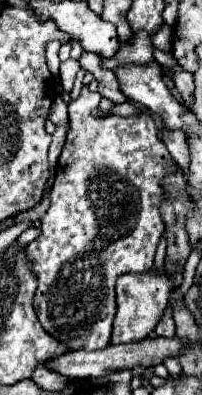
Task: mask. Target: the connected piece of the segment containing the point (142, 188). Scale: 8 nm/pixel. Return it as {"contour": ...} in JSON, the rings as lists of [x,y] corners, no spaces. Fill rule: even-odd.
{"contour":[[[84,85],[80,92],[80,98],[72,100],[68,104],[70,128],[68,128],[68,138],[66,138],[64,150],[62,150],[62,154],[58,158],[58,164],[56,164],[56,180],[54,180],[54,186],[52,186],[52,192],[50,192],[50,208],[46,212],[46,216],[42,218],[42,234],[34,242],[30,242],[26,246],[26,254],[32,260],[32,270],[38,276],[38,290],[36,290],[36,296],[34,296],[34,308],[36,308],[38,320],[40,320],[40,324],[44,326],[44,330],[50,336],[54,336],[60,342],[68,344],[72,350],[78,350],[78,348],[84,348],[84,350],[106,348],[110,344],[112,322],[114,322],[114,316],[116,316],[116,292],[114,292],[116,278],[122,276],[122,274],[144,274],[144,272],[152,270],[154,254],[156,254],[158,242],[160,242],[160,238],[164,234],[164,222],[160,220],[160,208],[158,208],[160,200],[164,198],[164,188],[160,186],[160,180],[164,178],[166,172],[172,172],[172,168],[174,168],[170,152],[168,152],[166,144],[160,140],[160,132],[158,132],[156,122],[152,120],[150,114],[142,112],[142,114],[134,114],[134,116],[128,116],[128,118],[122,118],[122,116],[92,118],[90,110],[96,108],[100,104],[100,100],[102,100],[100,93],[91,92],[88,86]]]}

